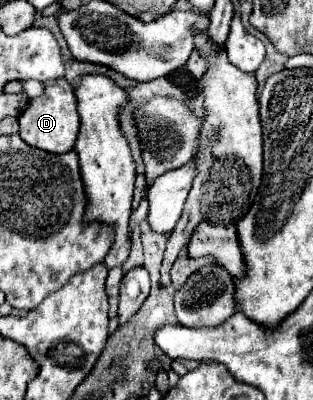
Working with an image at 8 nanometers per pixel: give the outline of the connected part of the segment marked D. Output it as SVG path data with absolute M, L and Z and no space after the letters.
M66 78L46 82L44 86L46 86L44 94L40 98L30 100L30 104L18 116L20 136L30 146L40 148L40 150L48 150L48 152L54 152L54 154L70 152L74 148L76 136L78 136L78 126L80 126L80 118L78 118L78 112L76 112L74 88L66 82Z

